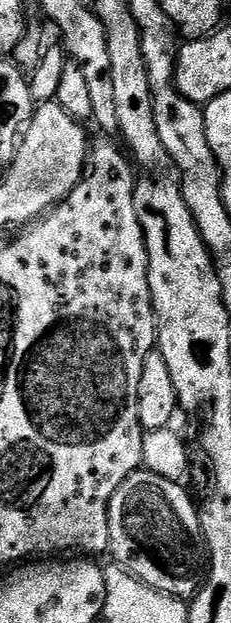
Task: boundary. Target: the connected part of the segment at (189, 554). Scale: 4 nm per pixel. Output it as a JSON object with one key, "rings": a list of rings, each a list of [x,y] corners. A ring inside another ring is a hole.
{"rings":[[[140,470],[131,473],[131,477],[127,477],[127,481],[123,481],[123,485],[119,485],[119,489],[115,489],[115,497],[111,497],[111,505],[109,506],[109,551],[114,555],[113,559],[118,564],[132,574],[138,581],[147,584],[151,589],[161,591],[164,595],[175,595],[178,597],[192,597],[196,595],[197,590],[201,588],[205,581],[205,572],[207,570],[207,548],[205,546],[205,538],[201,532],[201,516],[199,514],[198,504],[193,504],[193,499],[187,492],[181,488],[182,484],[176,479],[168,479],[154,471]]]}

